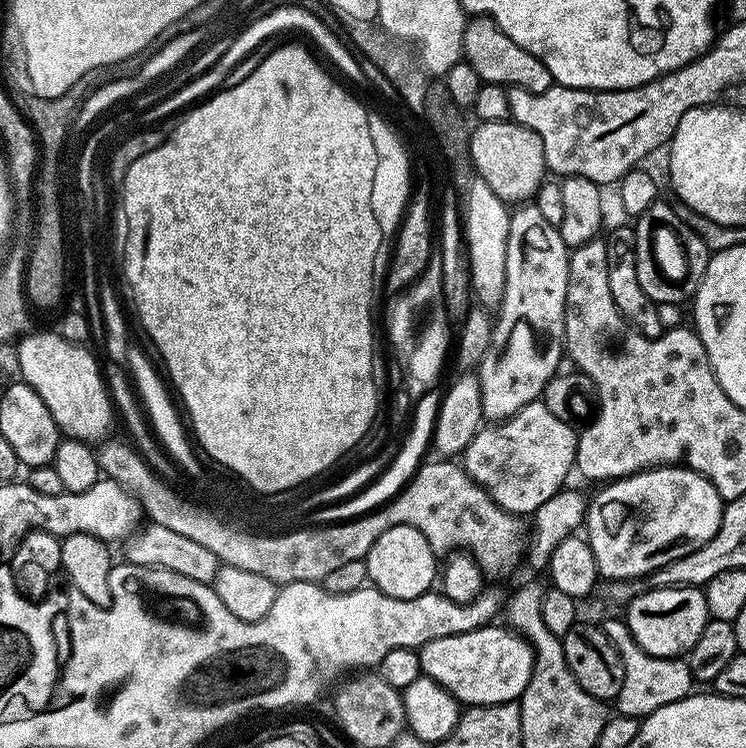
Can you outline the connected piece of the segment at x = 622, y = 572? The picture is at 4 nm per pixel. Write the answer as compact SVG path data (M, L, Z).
M657 466L654 468L646 468L643 472L634 473L633 476L621 476L619 480L605 483L601 488L604 489L602 489L596 497L593 498L592 496L590 503L587 505L586 539L590 546L590 550L594 554L597 573L599 573L605 581L639 581L641 579L640 576L644 576L644 578L651 577L652 573L658 571L662 566L666 566L670 562L674 562L686 554L696 552L702 546L706 546L706 542L710 542L710 538L714 538L714 534L718 534L718 526L722 522L725 501L721 500L718 490L714 490L714 486L711 482L700 472L693 470L693 468L685 468L683 466Z

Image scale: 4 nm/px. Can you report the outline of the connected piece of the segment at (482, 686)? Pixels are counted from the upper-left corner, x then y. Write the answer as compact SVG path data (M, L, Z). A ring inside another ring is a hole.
M492 627L475 628L426 642L418 650L421 673L438 682L464 706L495 706L519 701L534 666L532 645L507 627Z

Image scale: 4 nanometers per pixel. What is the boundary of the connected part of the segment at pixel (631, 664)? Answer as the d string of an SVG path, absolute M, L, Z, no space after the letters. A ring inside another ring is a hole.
M623 619L603 621L602 627L606 638L610 638L610 642L618 650L624 667L622 690L614 701L615 711L619 715L643 718L662 706L670 706L670 702L678 702L693 695L694 681L692 672L688 669L687 659L650 655L638 646Z

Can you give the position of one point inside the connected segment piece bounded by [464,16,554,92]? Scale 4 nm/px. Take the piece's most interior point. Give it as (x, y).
(499, 60)

